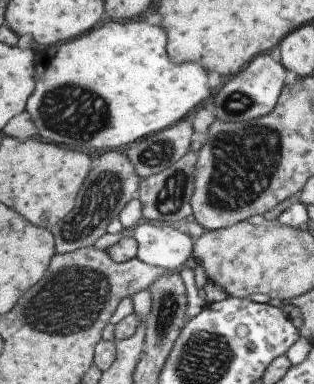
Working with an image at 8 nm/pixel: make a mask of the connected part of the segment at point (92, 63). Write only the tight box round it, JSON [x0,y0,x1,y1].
[24,21,212,149]

